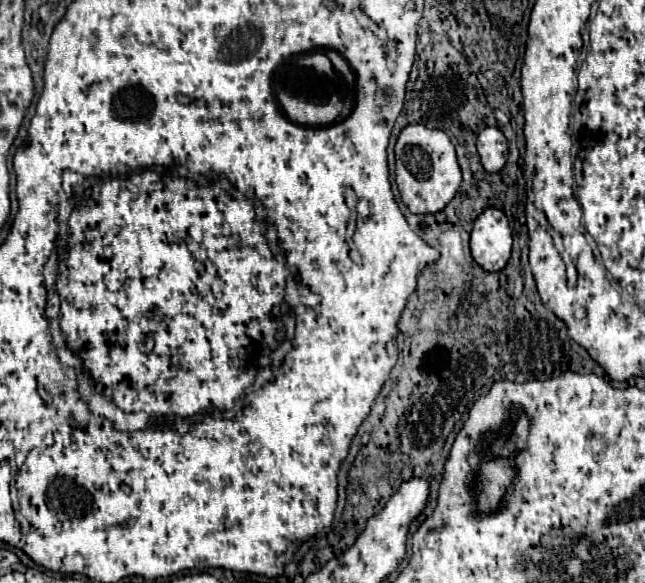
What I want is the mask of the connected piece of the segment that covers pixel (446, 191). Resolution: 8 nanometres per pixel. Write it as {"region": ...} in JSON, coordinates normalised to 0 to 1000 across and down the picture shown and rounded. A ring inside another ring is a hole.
{"region":[[[636,213],[620,226],[614,244],[614,316],[620,322],[626,350],[639,367],[682,364],[704,340],[716,312],[704,261],[704,247],[685,223]]]}

